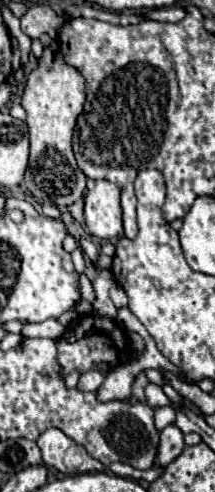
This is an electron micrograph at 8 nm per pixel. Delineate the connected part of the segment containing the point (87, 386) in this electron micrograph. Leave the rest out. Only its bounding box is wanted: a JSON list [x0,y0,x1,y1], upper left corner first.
[79,367,105,391]

